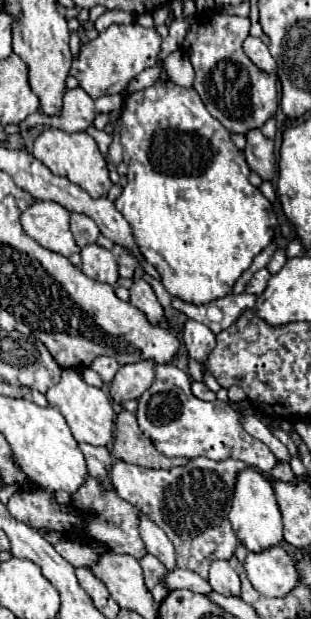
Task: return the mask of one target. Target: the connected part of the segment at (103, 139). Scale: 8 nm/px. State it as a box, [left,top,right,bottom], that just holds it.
[86,125,113,159]

